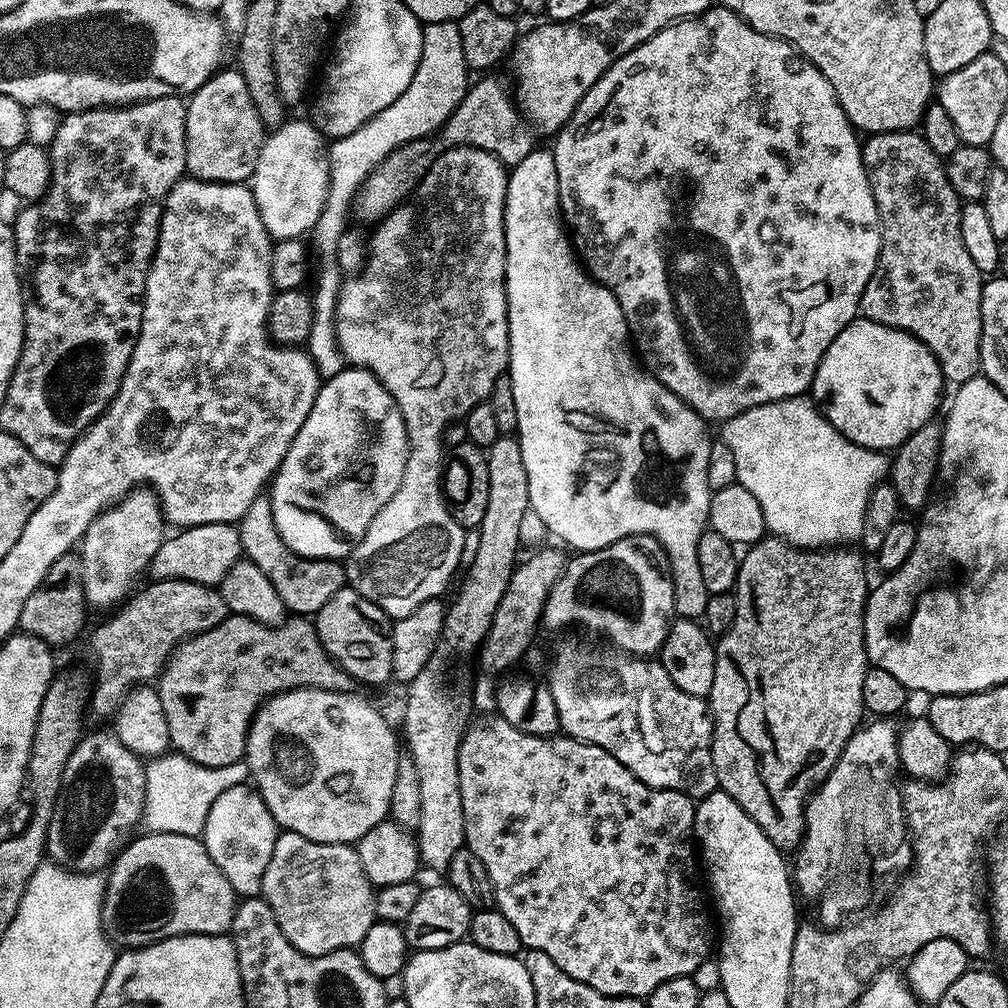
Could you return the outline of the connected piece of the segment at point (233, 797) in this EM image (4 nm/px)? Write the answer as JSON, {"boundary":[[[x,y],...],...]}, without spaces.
{"boundary":[[[243,783],[218,794],[218,798],[214,798],[214,804],[210,806],[210,812],[206,814],[202,839],[210,858],[214,858],[214,866],[218,866],[218,870],[222,870],[222,874],[226,874],[226,882],[230,882],[237,897],[256,898],[260,896],[262,874],[266,874],[270,854],[274,854],[274,842],[277,835],[278,825],[276,819],[270,814],[266,802],[255,787]]]}

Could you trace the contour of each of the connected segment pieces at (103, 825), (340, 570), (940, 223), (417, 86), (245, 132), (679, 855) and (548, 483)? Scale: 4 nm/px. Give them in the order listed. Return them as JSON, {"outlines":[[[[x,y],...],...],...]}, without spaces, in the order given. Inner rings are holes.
{"outlines":[[[[115,731],[81,735],[62,774],[62,786],[48,827],[47,859],[72,872],[103,869],[125,839],[124,832],[141,823],[146,790],[145,767],[141,757],[122,746]]],[[[261,494],[254,502],[250,502],[250,510],[238,522],[240,530],[240,546],[243,555],[266,578],[270,578],[270,586],[282,598],[285,609],[300,618],[308,618],[322,610],[338,590],[346,587],[346,568],[338,560],[311,560],[305,556],[294,554],[286,542],[278,534],[272,517],[272,502],[267,495]]],[[[909,130],[907,132],[878,132],[869,135],[863,141],[862,151],[864,153],[864,166],[868,169],[868,181],[874,194],[874,202],[878,206],[878,214],[880,215],[880,223],[882,225],[882,239],[880,241],[880,260],[876,263],[876,269],[870,278],[870,282],[866,282],[866,290],[862,290],[859,315],[863,319],[873,320],[879,324],[885,324],[891,328],[909,332],[912,336],[917,336],[940,360],[940,369],[945,381],[952,386],[962,385],[970,378],[981,375],[982,290],[984,289],[985,277],[978,270],[978,266],[974,266],[974,261],[970,258],[970,253],[966,250],[965,243],[962,242],[962,226],[960,225],[962,201],[956,195],[954,186],[950,186],[950,178],[944,169],[945,161],[938,154],[934,154],[934,150],[930,150],[930,146],[924,141],[924,137],[916,130]]],[[[443,20],[442,22],[434,22],[433,24],[424,24],[424,37],[422,38],[422,58],[418,62],[418,70],[414,70],[414,78],[410,78],[410,86],[406,86],[406,90],[402,90],[402,94],[394,102],[390,102],[390,106],[386,106],[386,110],[378,110],[378,114],[374,114],[374,118],[370,118],[362,126],[358,126],[358,130],[354,130],[354,134],[346,134],[345,136],[337,136],[327,145],[327,154],[329,162],[329,188],[326,194],[325,206],[321,212],[321,216],[317,220],[316,227],[314,229],[313,236],[316,242],[316,248],[314,244],[314,280],[316,276],[316,292],[311,293],[312,297],[312,326],[310,328],[310,334],[306,341],[306,351],[308,356],[314,362],[314,366],[318,370],[318,374],[321,378],[327,378],[338,374],[346,367],[346,361],[342,350],[338,346],[338,338],[336,337],[336,307],[338,306],[338,298],[340,297],[340,285],[342,283],[342,273],[340,271],[340,264],[336,261],[336,251],[338,250],[338,242],[344,236],[344,233],[349,231],[350,224],[348,224],[348,216],[350,220],[350,213],[354,208],[354,201],[356,193],[360,191],[360,188],[366,182],[366,178],[373,170],[376,169],[385,158],[393,152],[395,148],[399,148],[402,144],[408,144],[411,140],[422,140],[431,137],[433,134],[439,133],[440,129],[443,128],[445,122],[454,114],[456,107],[462,102],[462,98],[468,93],[470,87],[470,69],[466,58],[462,54],[462,38],[460,37],[460,26],[457,21],[454,20]]],[[[224,68],[213,73],[211,79],[189,97],[186,110],[187,175],[219,184],[251,181],[266,129],[240,72]]],[[[499,718],[480,720],[475,724],[476,721],[465,731],[458,754],[464,843],[471,852],[478,854],[482,866],[486,866],[486,874],[490,874],[492,883],[495,907],[502,914],[506,914],[514,930],[518,930],[521,945],[533,952],[546,954],[566,974],[570,974],[570,978],[598,990],[604,996],[646,998],[662,982],[670,982],[670,978],[679,976],[691,976],[694,970],[698,970],[698,966],[702,966],[702,962],[709,959],[714,952],[714,916],[710,911],[710,900],[698,871],[697,857],[694,855],[696,804],[693,797],[687,796],[685,792],[652,788],[642,783],[629,768],[618,762],[618,758],[614,758],[614,754],[602,750],[602,746],[575,740],[573,736],[526,734],[510,722]]],[[[537,146],[530,154],[526,154],[526,158],[522,158],[522,162],[511,165],[504,203],[504,229],[506,230],[504,281],[508,299],[508,341],[510,342],[506,374],[512,379],[514,406],[518,410],[516,432],[522,446],[522,462],[526,465],[526,478],[530,482],[528,507],[531,515],[537,516],[561,540],[557,540],[561,545],[569,549],[576,548],[572,550],[577,553],[605,548],[627,536],[654,537],[664,547],[664,554],[668,558],[674,590],[675,615],[685,620],[703,617],[710,593],[706,590],[702,569],[698,566],[698,538],[702,538],[702,534],[708,528],[708,511],[713,494],[706,478],[706,465],[710,462],[710,446],[714,439],[713,433],[708,433],[709,421],[702,419],[689,404],[682,402],[678,394],[662,386],[662,382],[658,382],[658,378],[652,375],[638,359],[630,343],[628,323],[618,298],[614,298],[614,294],[605,284],[592,279],[566,231],[566,224],[560,211],[558,166],[554,166],[554,158],[547,147]]]]}

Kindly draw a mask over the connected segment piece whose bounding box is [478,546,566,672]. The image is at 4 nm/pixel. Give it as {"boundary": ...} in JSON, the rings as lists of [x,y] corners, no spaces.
{"boundary":[[[560,546],[556,548],[544,548],[541,552],[533,554],[529,560],[521,559],[516,567],[512,569],[512,577],[506,586],[506,594],[502,594],[502,602],[498,602],[498,610],[492,615],[492,625],[486,634],[483,644],[478,649],[480,656],[480,668],[484,672],[500,672],[503,668],[508,668],[511,664],[516,664],[524,656],[524,651],[532,644],[532,635],[542,624],[544,614],[544,603],[558,578],[564,573],[566,563],[565,549]]]}

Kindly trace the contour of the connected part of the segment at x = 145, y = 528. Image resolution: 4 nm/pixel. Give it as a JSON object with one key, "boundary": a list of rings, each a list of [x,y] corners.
{"boundary":[[[147,486],[133,488],[119,504],[105,510],[86,530],[83,540],[78,545],[78,555],[80,557],[79,582],[84,588],[85,605],[96,608],[108,608],[119,605],[128,599],[137,587],[136,579],[142,577],[148,571],[148,565],[152,563],[154,554],[158,554],[158,546],[166,538],[166,521],[164,511],[160,509],[160,499],[156,493]]]}

